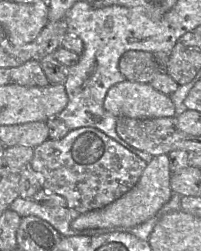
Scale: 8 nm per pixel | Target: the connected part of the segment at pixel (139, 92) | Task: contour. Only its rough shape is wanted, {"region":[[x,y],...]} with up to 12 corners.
{"region":[[125,80],[103,108],[115,117],[175,117],[171,98]]}

